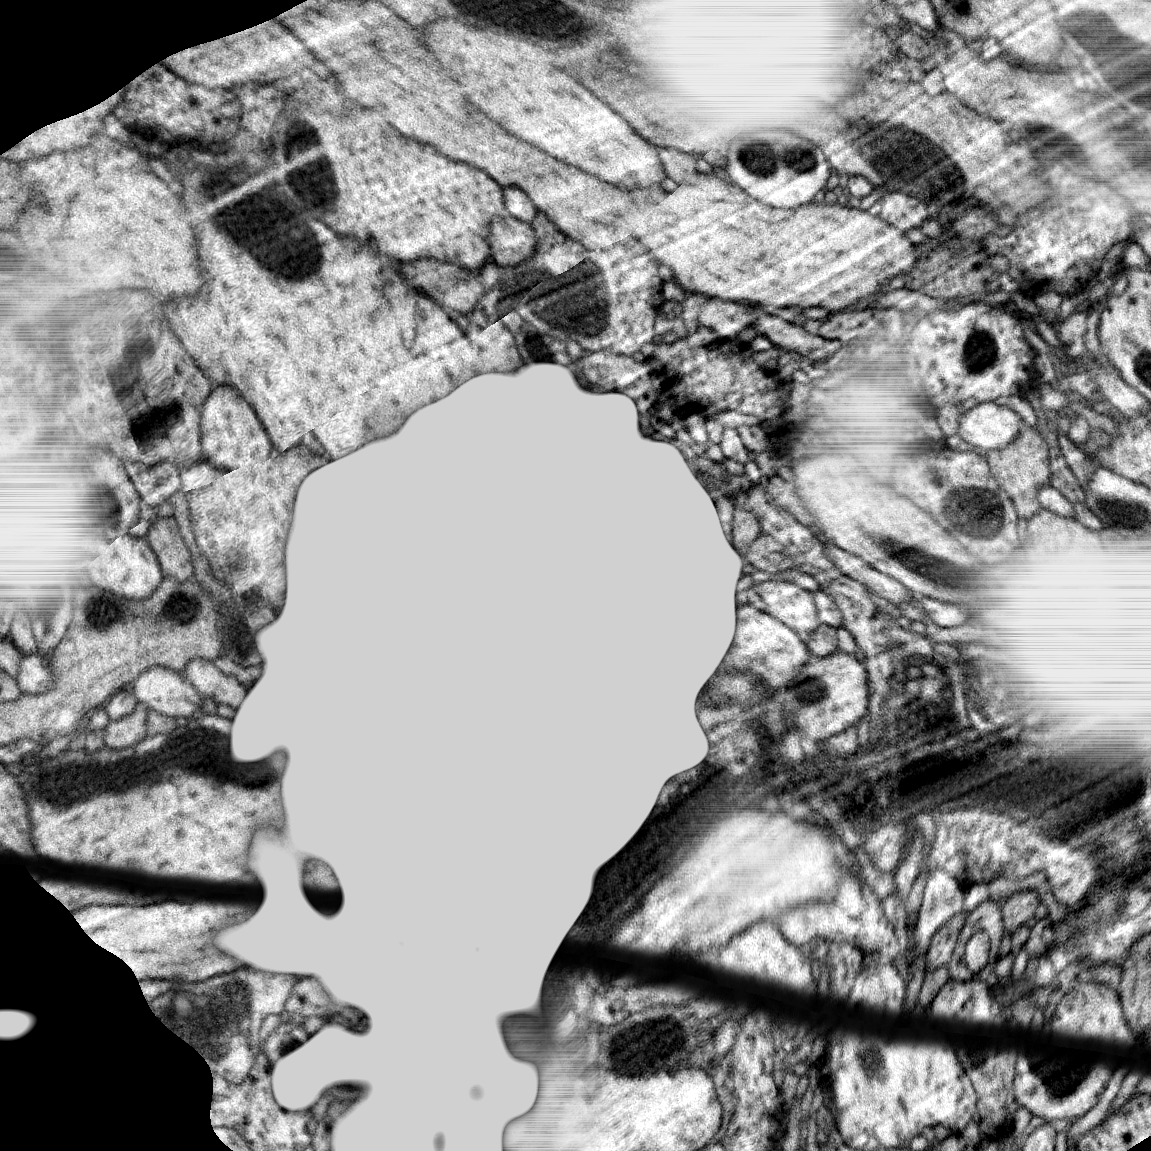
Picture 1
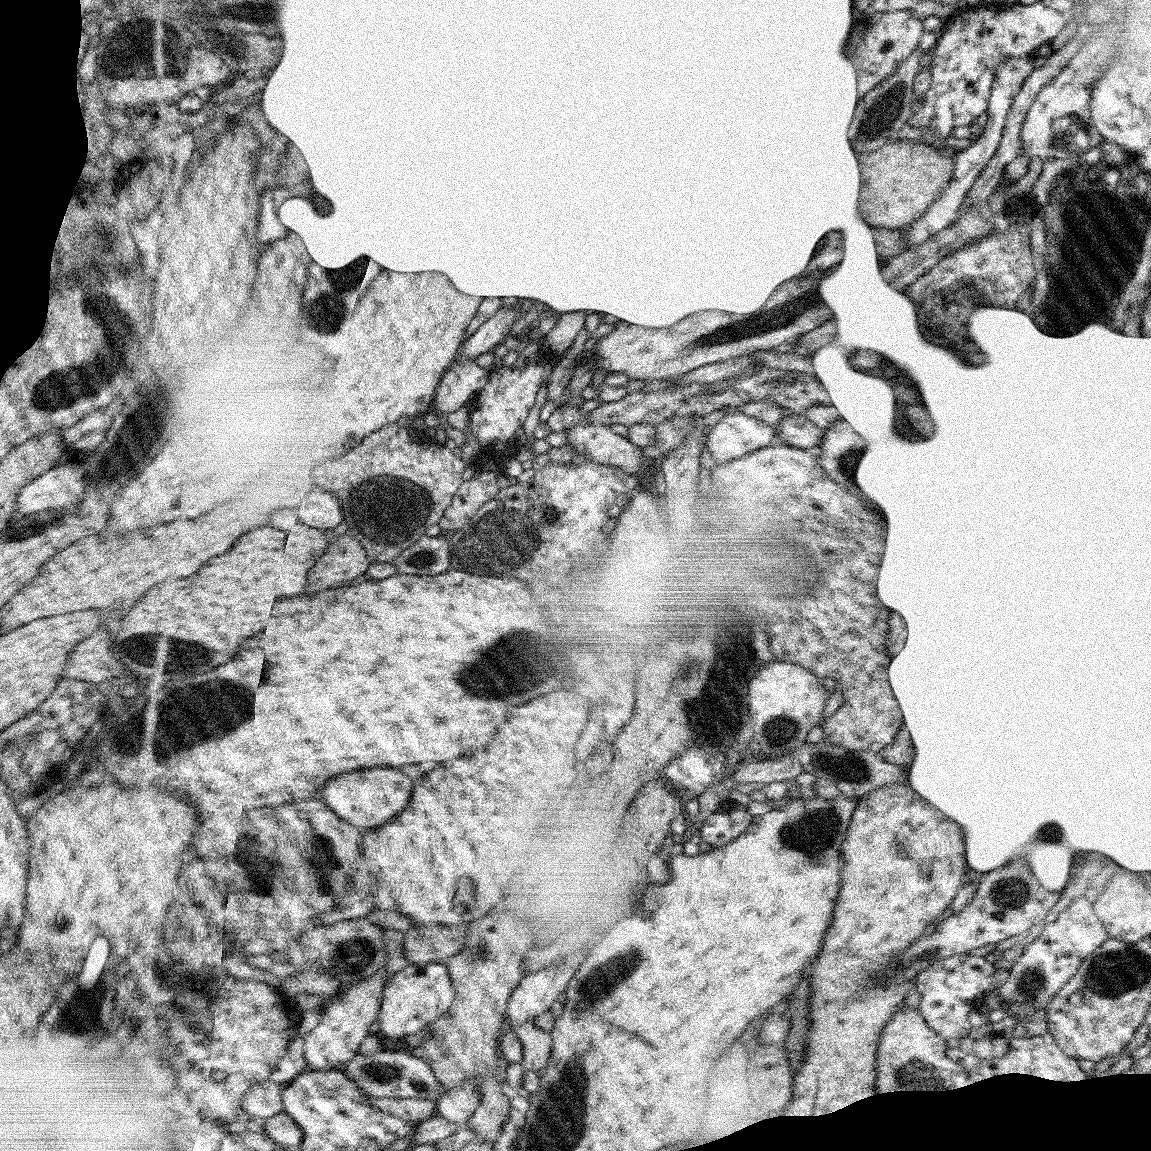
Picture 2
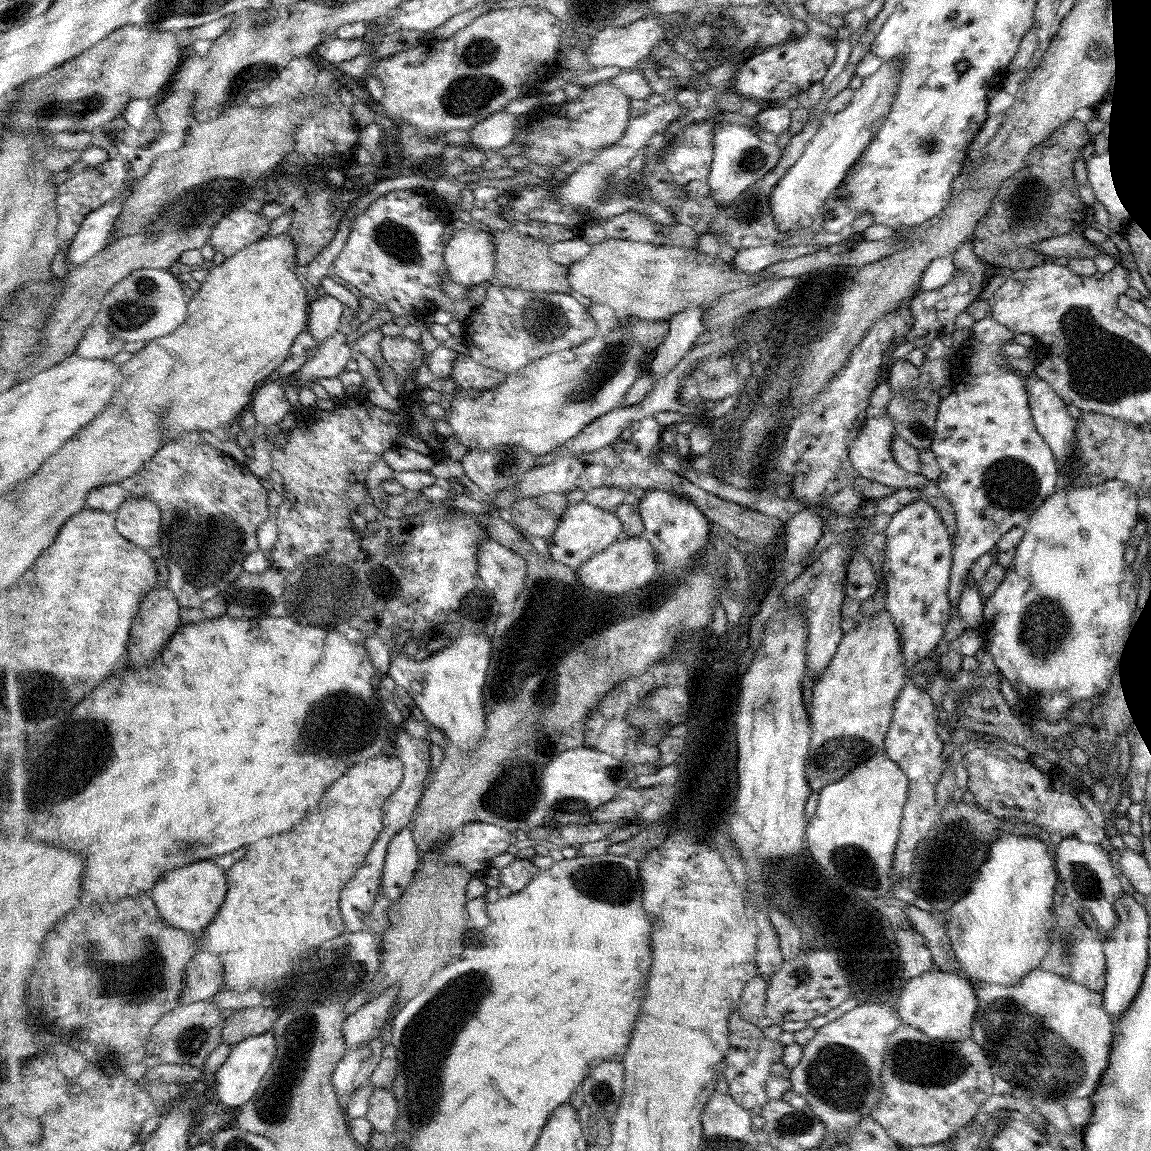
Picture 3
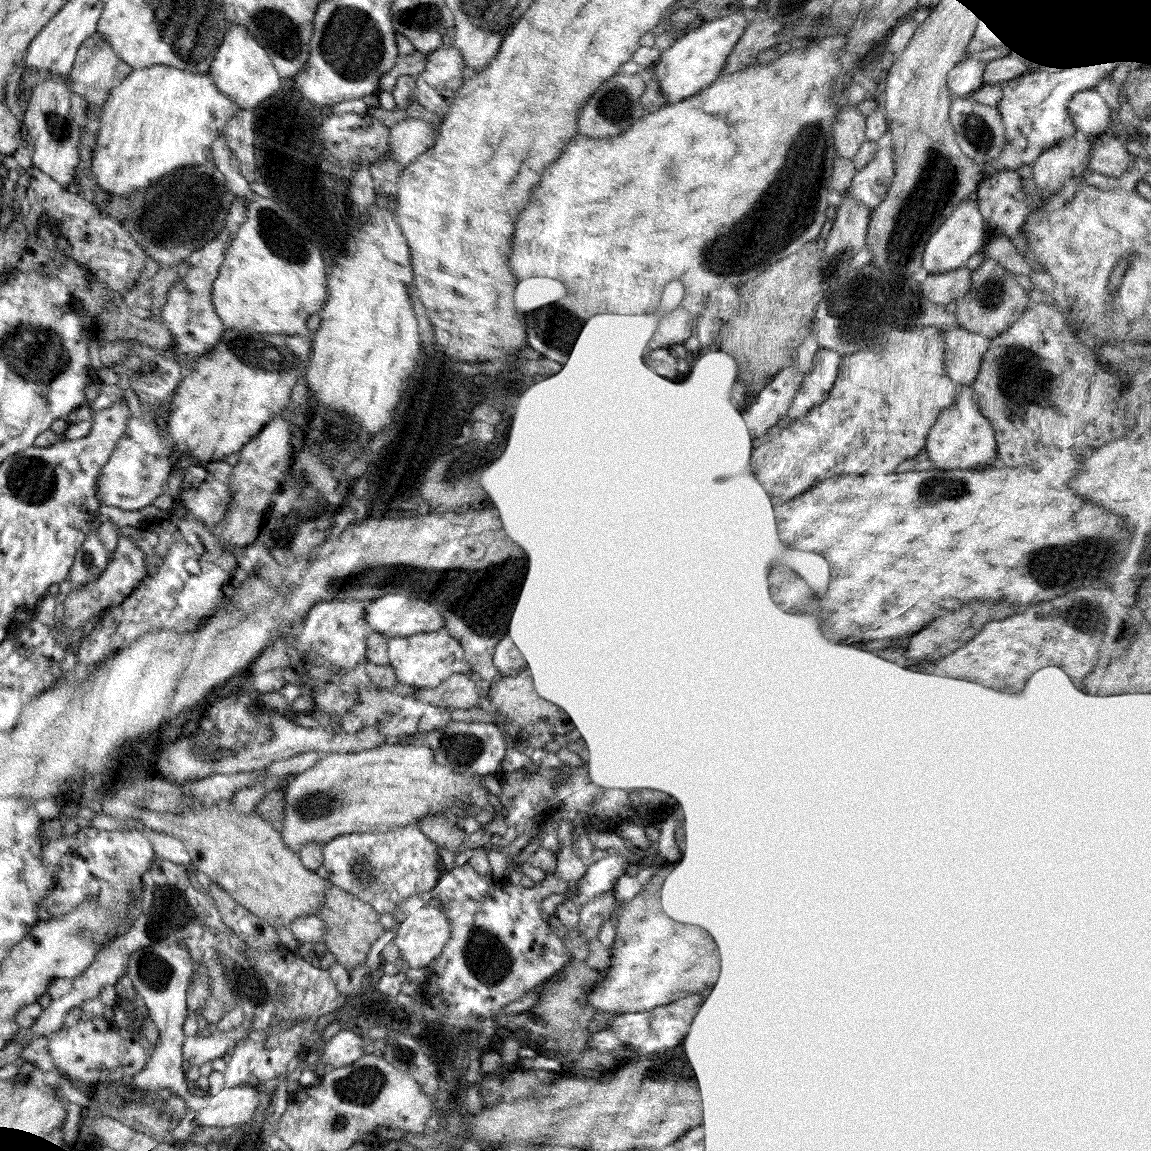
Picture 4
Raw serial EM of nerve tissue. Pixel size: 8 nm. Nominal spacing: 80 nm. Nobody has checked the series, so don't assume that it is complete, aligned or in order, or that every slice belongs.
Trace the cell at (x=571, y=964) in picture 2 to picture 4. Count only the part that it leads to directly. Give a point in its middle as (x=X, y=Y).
(x=872, y=182)

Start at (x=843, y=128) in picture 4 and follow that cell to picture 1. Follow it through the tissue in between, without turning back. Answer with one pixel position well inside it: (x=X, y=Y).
(x=122, y=736)

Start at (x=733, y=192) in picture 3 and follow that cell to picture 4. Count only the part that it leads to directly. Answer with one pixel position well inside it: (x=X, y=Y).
(x=162, y=979)

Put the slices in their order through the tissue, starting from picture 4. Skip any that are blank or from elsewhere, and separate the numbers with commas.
4, 3, 1, 2

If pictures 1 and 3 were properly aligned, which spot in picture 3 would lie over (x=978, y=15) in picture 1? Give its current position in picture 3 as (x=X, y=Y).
(x=97, y=98)

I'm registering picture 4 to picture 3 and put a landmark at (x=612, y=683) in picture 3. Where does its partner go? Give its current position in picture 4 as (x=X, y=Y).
(x=480, y=523)

